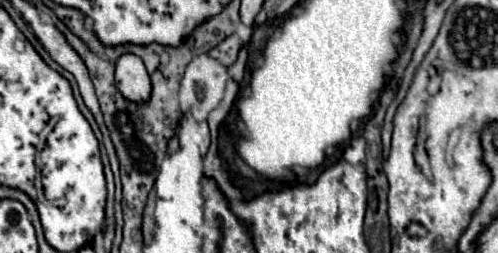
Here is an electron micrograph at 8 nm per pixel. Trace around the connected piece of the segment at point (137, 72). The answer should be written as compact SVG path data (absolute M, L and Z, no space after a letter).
M124 54L116 62L116 86L130 102L146 102L150 98L150 76L146 74L142 58Z

